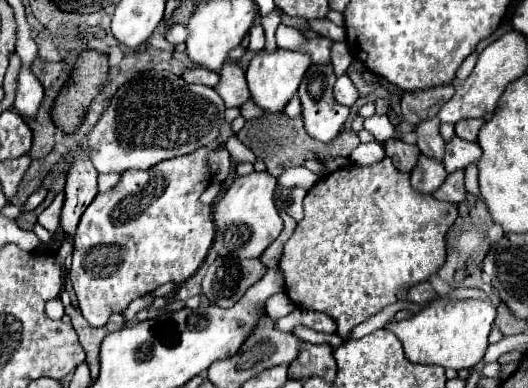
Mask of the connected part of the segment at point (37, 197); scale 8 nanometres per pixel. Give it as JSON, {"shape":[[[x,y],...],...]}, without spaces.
{"shape":[[[40,185],[40,187],[38,187],[38,189],[36,189],[32,195],[30,195],[30,199],[26,201],[26,205],[24,205],[24,207],[26,207],[26,209],[24,209],[24,213],[26,213],[26,211],[32,211],[32,209],[36,209],[36,207],[38,207],[38,205],[40,205],[44,199],[46,199],[44,185]]]}

